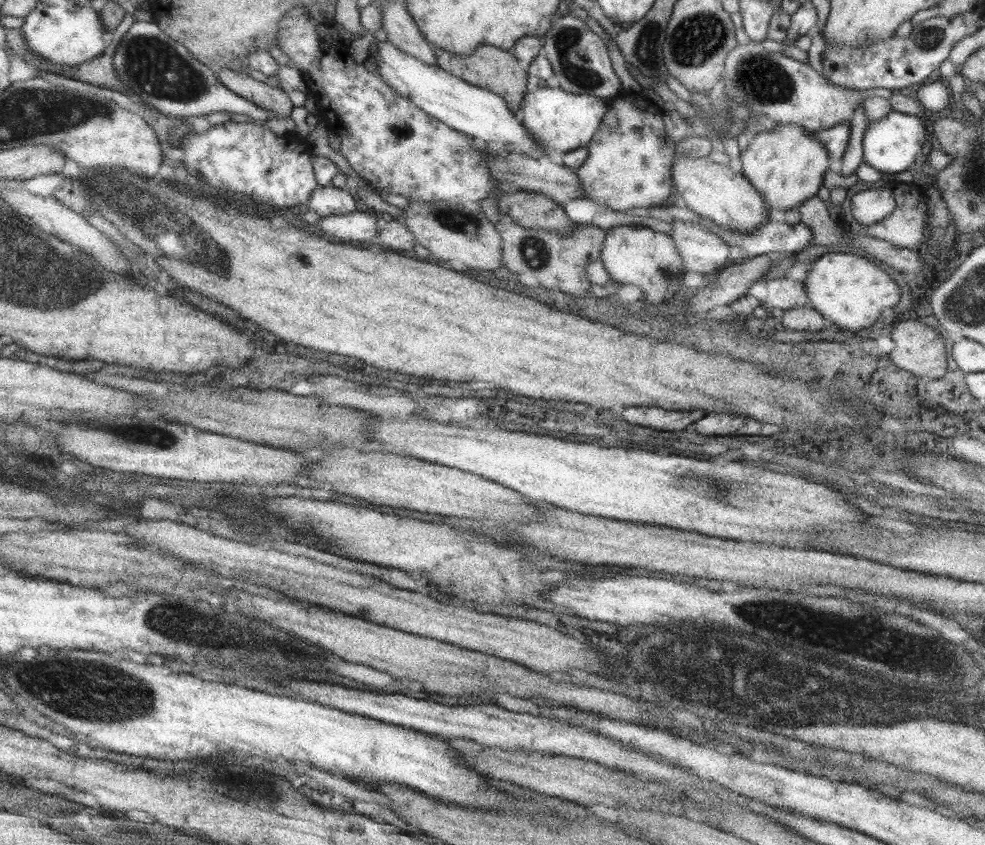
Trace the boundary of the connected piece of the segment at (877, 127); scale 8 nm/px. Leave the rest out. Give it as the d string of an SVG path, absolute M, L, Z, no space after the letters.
M889 111L883 118L868 124L862 138L862 161L882 172L885 177L893 176L897 172L903 172L919 154L925 138L924 123L915 115L908 115L897 111Z

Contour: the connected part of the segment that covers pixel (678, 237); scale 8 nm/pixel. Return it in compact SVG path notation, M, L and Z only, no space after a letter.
M671 222L669 238L673 240L678 248L679 256L683 259L683 272L697 272L710 277L719 268L723 268L728 263L729 245L726 245L721 237L707 231L703 224Z

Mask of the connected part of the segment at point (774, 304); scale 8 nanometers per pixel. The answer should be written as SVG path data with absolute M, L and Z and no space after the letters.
M785 277L769 279L765 282L766 295L763 307L767 312L773 308L787 310L808 304L804 286L800 281L791 281Z

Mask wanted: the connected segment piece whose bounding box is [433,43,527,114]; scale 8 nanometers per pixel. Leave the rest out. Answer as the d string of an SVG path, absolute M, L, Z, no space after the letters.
M478 44L475 50L467 56L451 54L442 48L433 48L436 65L453 76L468 82L469 84L483 87L500 96L514 113L519 114L526 93L525 83L527 72L517 66L517 59L510 51L503 51L488 44Z

